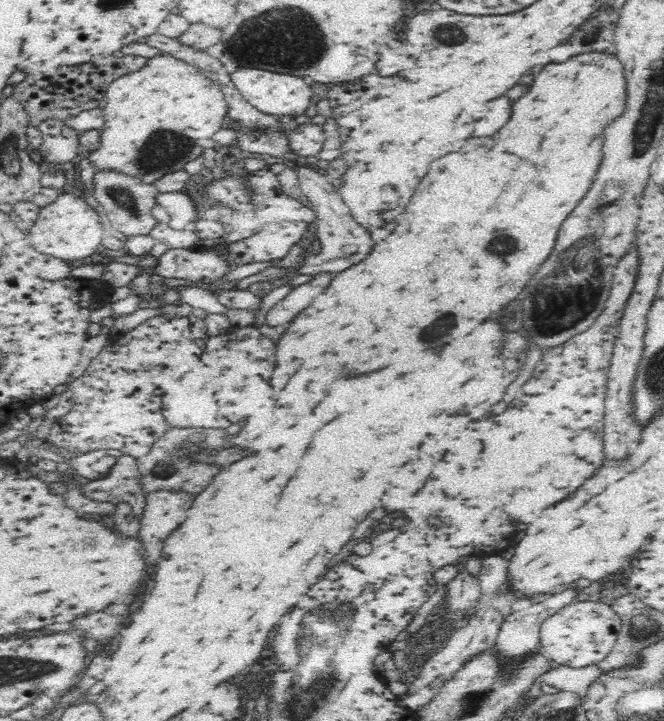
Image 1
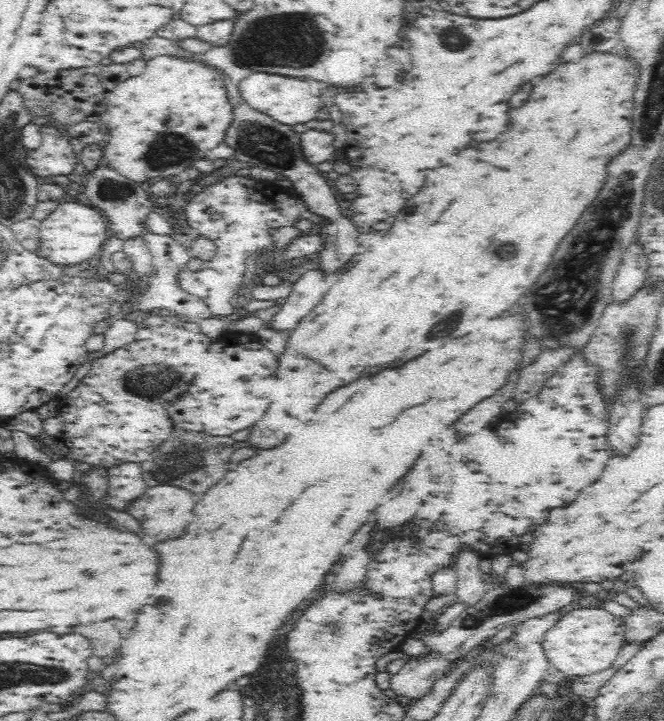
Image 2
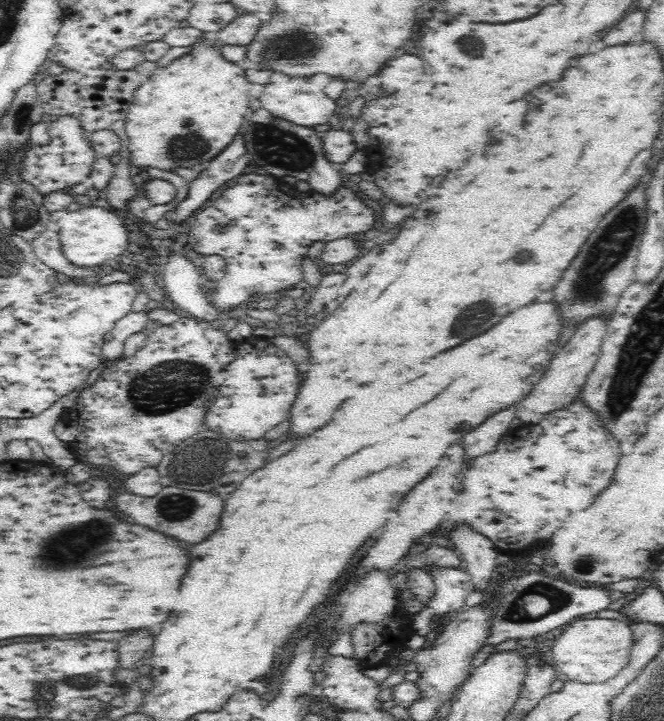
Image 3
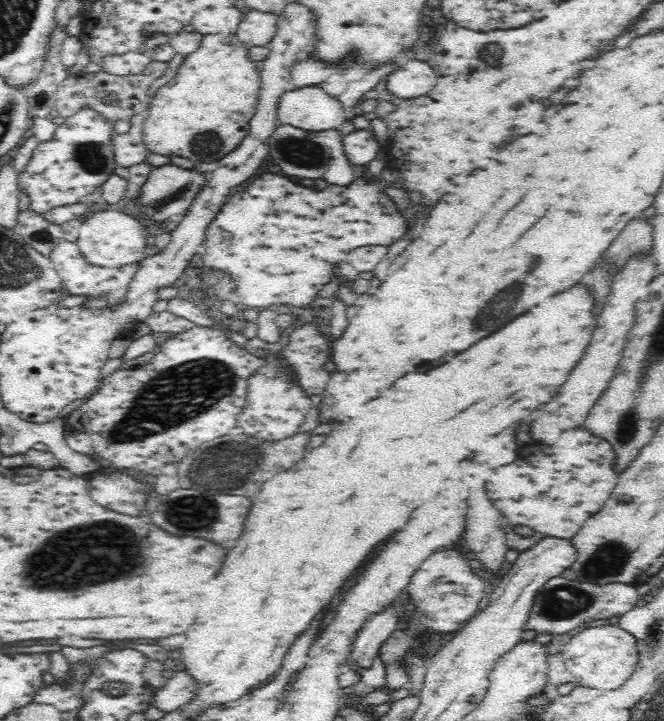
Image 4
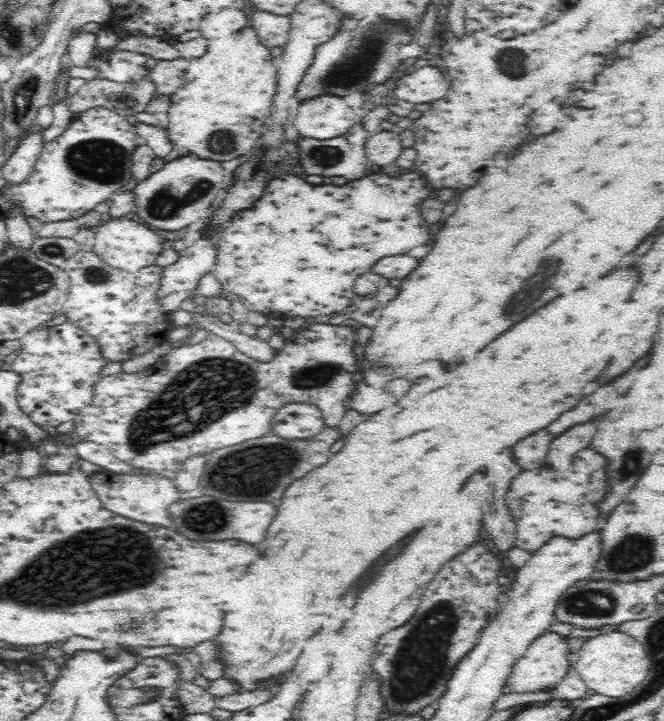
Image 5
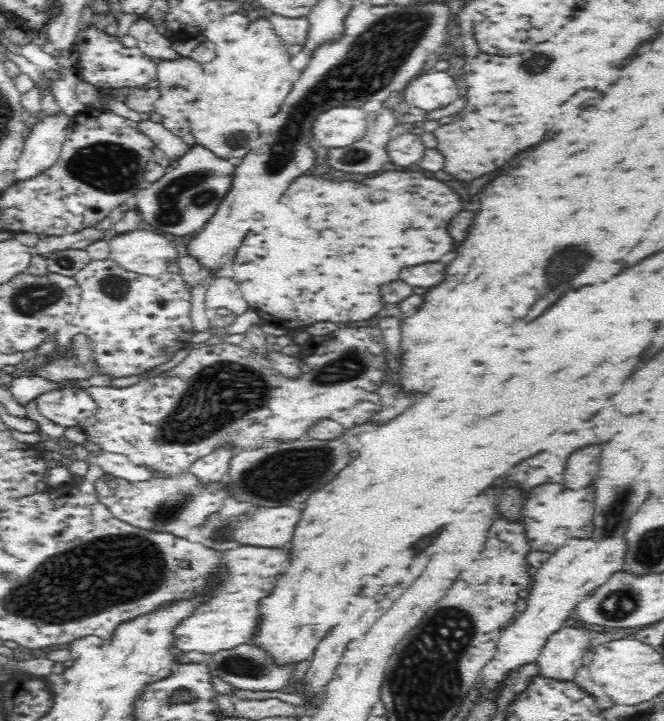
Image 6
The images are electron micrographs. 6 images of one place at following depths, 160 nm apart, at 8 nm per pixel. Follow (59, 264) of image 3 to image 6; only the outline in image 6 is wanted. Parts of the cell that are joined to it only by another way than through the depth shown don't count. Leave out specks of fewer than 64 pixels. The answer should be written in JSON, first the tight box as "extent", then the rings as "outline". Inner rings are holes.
{"extent":[55,258,195,378],"outline":[[[108,258],[90,259],[73,277],[79,286],[80,300],[72,322],[58,330],[55,346],[64,346],[72,334],[84,333],[92,341],[100,372],[112,374],[116,378],[126,374],[140,374],[154,366],[165,368],[170,356],[178,356],[190,346],[190,337],[195,332],[190,318],[192,296],[180,273],[166,270],[158,276],[138,274],[123,269]]]}

